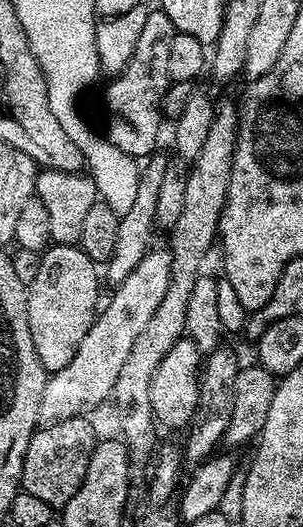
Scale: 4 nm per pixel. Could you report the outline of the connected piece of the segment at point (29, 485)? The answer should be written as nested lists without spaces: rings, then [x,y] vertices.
[[[72,416],[38,427],[23,458],[21,491],[40,498],[55,510],[60,510],[67,502],[71,502],[71,498],[75,498],[75,490],[83,486],[83,474],[87,474],[91,454],[99,439],[99,433],[93,429],[91,421],[84,416]]]

